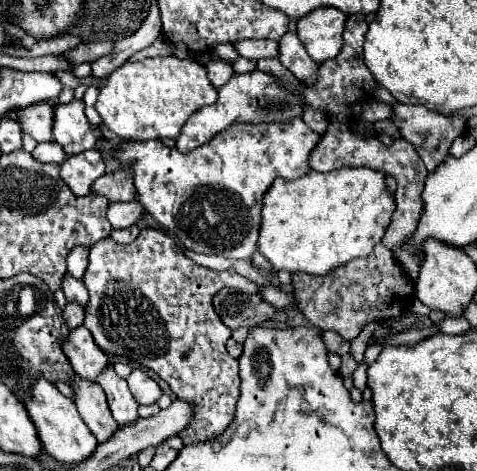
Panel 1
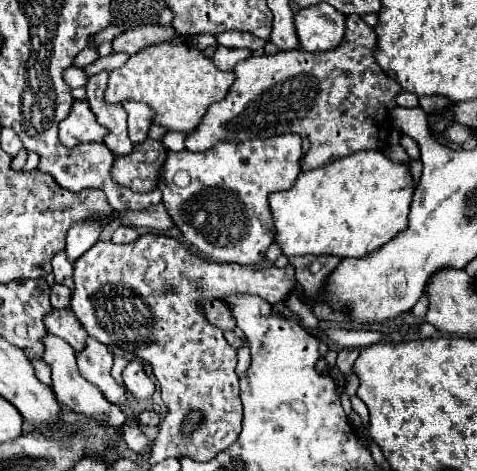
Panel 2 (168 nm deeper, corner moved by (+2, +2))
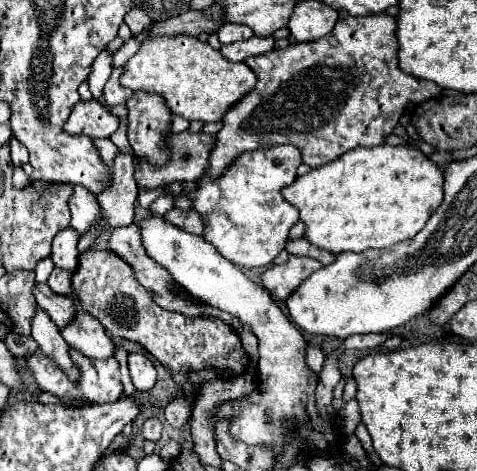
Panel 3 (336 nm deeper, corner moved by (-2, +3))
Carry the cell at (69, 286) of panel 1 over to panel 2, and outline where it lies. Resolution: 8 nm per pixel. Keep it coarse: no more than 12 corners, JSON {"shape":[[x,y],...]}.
{"shape":[[64,251],[52,259],[52,273],[56,283],[74,289],[72,263]]}

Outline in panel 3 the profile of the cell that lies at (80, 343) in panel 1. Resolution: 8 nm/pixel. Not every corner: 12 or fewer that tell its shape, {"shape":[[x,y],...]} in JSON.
{"shape":[[36,284],[34,298],[62,330],[76,318],[74,300]]}

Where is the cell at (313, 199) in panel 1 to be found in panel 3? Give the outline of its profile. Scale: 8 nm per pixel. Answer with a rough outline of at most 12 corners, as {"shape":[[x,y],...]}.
{"shape":[[410,146],[354,148],[282,196],[332,254],[416,236],[444,176]]}

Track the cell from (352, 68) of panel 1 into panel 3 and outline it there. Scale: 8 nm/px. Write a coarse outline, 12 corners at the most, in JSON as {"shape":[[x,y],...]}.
{"shape":[[392,16],[244,60],[212,176],[294,144],[318,168],[384,144],[442,88],[398,70]]}

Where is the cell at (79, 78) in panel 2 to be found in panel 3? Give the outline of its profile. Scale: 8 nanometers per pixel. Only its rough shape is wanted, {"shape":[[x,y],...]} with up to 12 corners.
{"shape":[[104,50],[94,60],[88,86],[96,100],[112,72],[112,54]]}

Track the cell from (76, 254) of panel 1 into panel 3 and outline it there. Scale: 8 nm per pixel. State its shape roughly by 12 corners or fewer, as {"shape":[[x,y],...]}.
{"shape":[[74,186],[70,226],[86,236],[102,220],[92,192]]}

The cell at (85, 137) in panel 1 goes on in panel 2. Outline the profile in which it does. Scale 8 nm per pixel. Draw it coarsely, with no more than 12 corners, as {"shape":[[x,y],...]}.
{"shape":[[74,101],[60,123],[64,147],[102,143],[106,129],[88,101]]}

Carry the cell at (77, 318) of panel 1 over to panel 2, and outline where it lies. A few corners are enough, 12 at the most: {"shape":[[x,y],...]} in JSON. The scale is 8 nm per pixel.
{"shape":[[54,283],[50,287],[50,303],[54,309],[68,307],[70,289]]}

